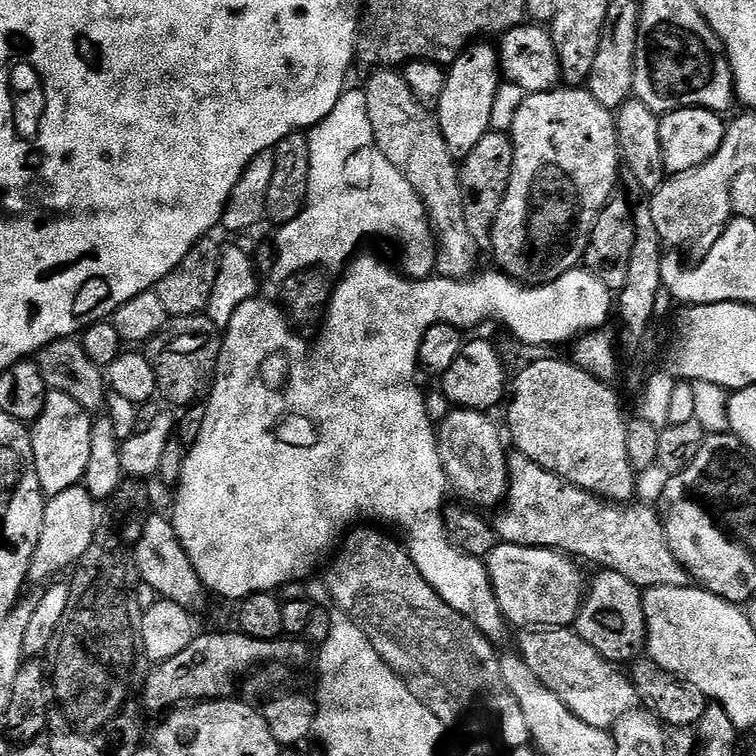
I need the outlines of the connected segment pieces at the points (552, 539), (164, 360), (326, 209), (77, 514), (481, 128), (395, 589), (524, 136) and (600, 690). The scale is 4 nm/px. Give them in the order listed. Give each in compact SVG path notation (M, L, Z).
M513 451L508 458L508 494L494 519L494 527L505 544L554 548L622 574L622 578L634 582L641 590L689 587L689 574L668 545L661 513L636 503L603 500L592 492L575 488L557 472L538 466L526 454Z
M207 315L169 319L168 327L146 345L148 365L154 370L156 379L156 392L172 404L189 406L197 403L209 391L216 375L221 343L221 329L216 328Z
M359 87L345 90L338 98L334 110L330 110L324 121L307 133L307 138L310 150L308 193L304 195L300 213L290 222L279 225L277 232L280 233L274 236L276 280L284 281L308 268L343 269L357 255L356 247L367 236L381 236L384 240L400 244L404 251L403 271L413 280L429 279L436 272L437 249L434 247L434 233L427 208L404 173L379 149L374 130L371 129L366 92Z
M83 486L62 490L62 494L51 497L44 506L40 537L36 543L36 553L32 564L28 568L27 579L51 581L53 579L51 576L55 572L79 565L86 550L90 550L90 542L94 542L98 531L96 512L98 516L98 502Z
M476 42L465 48L446 72L438 119L446 145L456 158L468 156L492 128L490 110L494 110L494 98L502 83L502 73L497 49L488 44L491 43Z
M376 526L357 527L347 533L331 564L328 592L336 599L335 607L351 617L375 652L445 729L466 734L491 730L509 749L529 743L524 711L498 679L493 641L428 585L399 539Z
M557 86L551 92L525 95L522 106L514 114L510 135L514 150L512 173L490 237L496 255L495 267L528 286L551 282L583 261L594 222L617 191L622 157L616 117L613 109L602 106L587 87Z
M568 628L528 630L520 640L518 655L530 670L556 695L582 722L595 728L611 729L624 712L638 704L636 687L627 675L619 672L615 663L609 662L594 650L575 631Z

